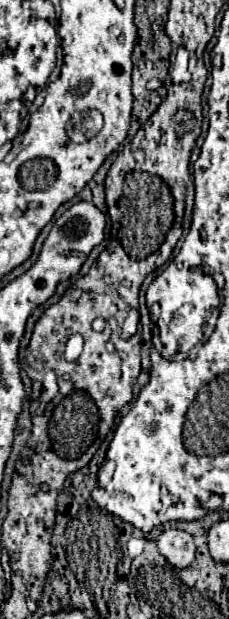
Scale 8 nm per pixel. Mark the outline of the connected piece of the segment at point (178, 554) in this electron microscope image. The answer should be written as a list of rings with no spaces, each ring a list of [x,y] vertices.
[[[168,529],[158,537],[158,549],[160,553],[168,559],[168,563],[172,563],[176,569],[184,569],[192,563],[194,553],[196,553],[196,545],[190,533],[186,531],[178,531],[178,529]]]

